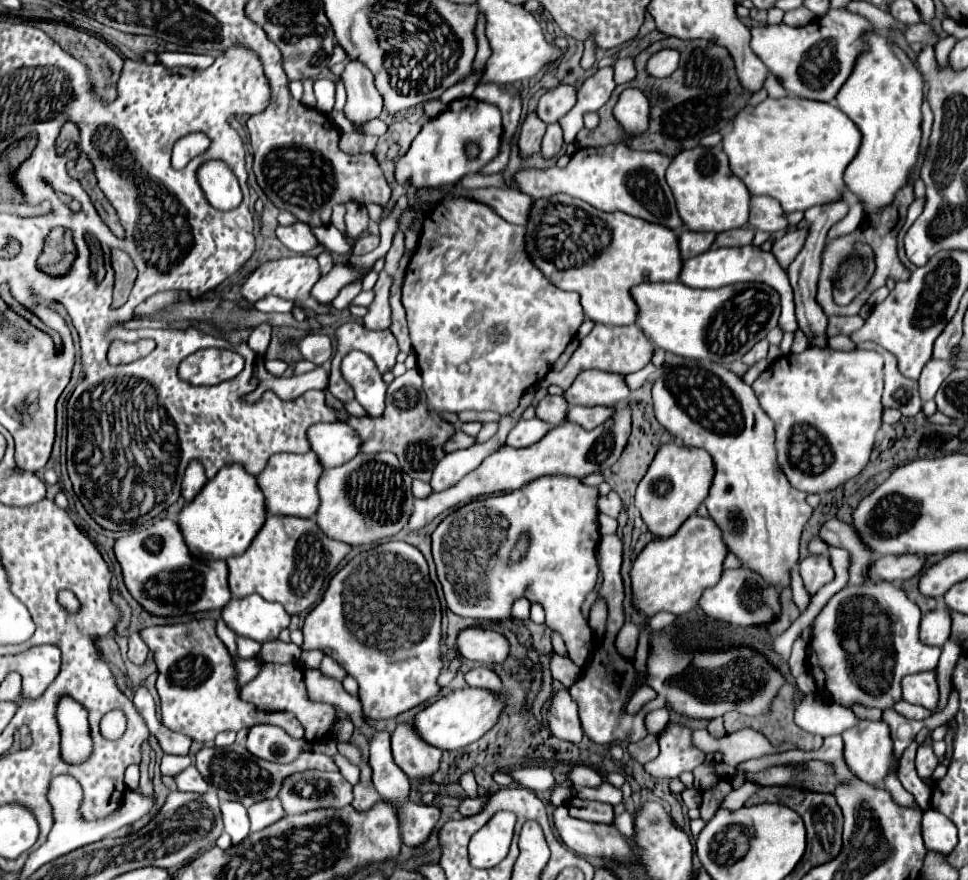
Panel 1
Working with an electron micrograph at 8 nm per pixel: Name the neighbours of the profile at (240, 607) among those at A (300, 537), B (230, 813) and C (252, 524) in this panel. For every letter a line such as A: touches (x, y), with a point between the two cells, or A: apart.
A: touches (266, 600)
B: apart
C: apart

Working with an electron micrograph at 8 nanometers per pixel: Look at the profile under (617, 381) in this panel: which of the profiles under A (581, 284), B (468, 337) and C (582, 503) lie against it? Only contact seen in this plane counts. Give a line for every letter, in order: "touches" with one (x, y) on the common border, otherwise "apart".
A: apart
B: apart
C: apart

